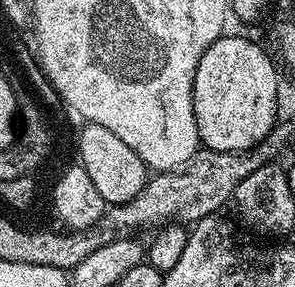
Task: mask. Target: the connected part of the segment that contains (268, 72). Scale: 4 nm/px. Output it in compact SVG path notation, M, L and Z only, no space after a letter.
M223 36L203 52L193 85L193 107L201 146L206 150L237 152L259 144L279 122L277 70L269 54L249 38Z

